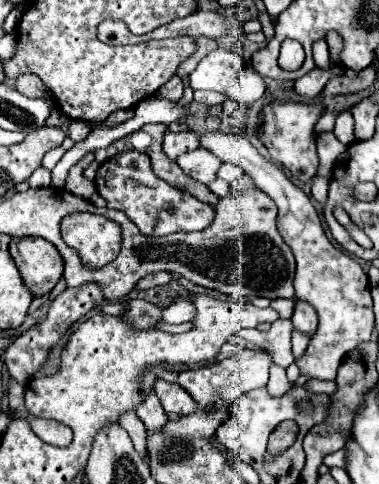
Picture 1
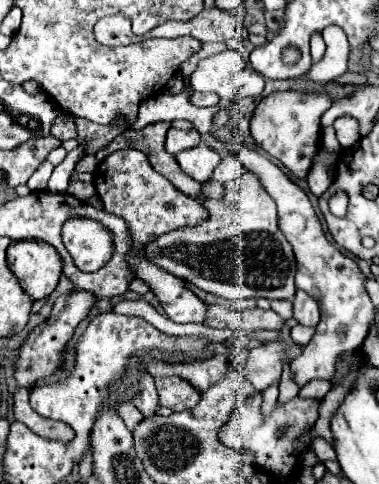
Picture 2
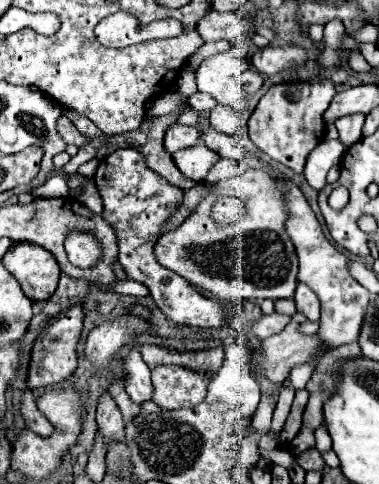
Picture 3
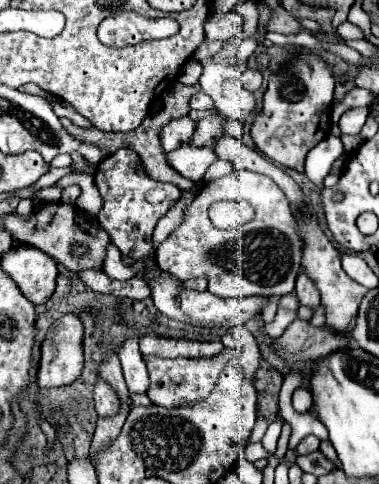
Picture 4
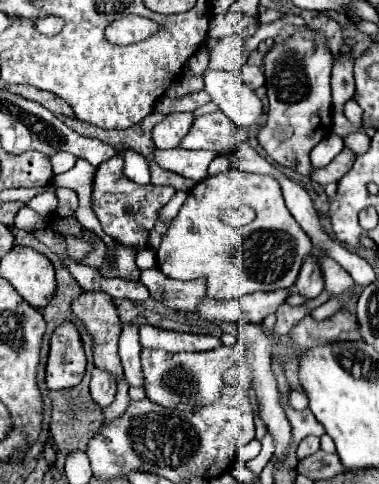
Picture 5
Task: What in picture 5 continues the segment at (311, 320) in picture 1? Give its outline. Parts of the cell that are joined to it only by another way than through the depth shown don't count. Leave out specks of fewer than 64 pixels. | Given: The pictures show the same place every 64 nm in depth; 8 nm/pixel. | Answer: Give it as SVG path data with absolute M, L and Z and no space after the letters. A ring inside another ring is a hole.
M310 256L302 264L300 274L298 274L298 280L296 280L294 286L296 286L298 294L304 296L306 300L316 298L324 290L324 282L320 280L320 268L316 268L316 256Z

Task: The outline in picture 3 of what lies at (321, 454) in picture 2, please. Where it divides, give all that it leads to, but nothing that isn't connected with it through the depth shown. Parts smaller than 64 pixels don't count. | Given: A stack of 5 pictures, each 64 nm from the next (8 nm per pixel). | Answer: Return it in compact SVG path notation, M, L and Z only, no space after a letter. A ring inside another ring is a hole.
M320 426L320 428L316 430L316 450L318 450L320 454L326 454L326 452L330 452L330 448L332 448L330 436L328 436L326 428Z

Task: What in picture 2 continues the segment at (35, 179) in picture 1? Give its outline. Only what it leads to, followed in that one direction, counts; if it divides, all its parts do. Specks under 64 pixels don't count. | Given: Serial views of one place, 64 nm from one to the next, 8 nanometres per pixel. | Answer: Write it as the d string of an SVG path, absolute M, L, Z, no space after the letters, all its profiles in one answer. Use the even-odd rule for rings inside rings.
M44 162L40 164L40 168L34 172L34 176L30 176L30 180L26 182L28 188L34 192L34 190L46 190L46 184L50 180L50 174L52 174L54 166L50 162Z

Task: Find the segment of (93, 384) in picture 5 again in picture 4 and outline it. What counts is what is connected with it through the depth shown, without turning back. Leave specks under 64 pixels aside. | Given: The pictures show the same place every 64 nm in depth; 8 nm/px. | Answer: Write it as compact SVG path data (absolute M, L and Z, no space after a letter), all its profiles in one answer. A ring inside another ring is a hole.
M104 380L96 382L94 404L96 404L96 412L100 418L112 418L120 412L120 402L116 400L116 394L112 392L112 388L108 388Z

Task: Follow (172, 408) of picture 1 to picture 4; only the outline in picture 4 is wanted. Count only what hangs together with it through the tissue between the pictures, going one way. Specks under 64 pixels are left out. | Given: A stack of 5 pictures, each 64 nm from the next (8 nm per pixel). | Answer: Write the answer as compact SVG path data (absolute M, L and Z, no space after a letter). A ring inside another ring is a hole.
M224 348L222 354L208 360L164 360L164 358L144 358L150 372L150 390L146 392L148 398L162 408L178 408L178 406L192 406L196 402L202 402L214 388L218 374L224 368L224 362L228 362L232 356L232 350Z

